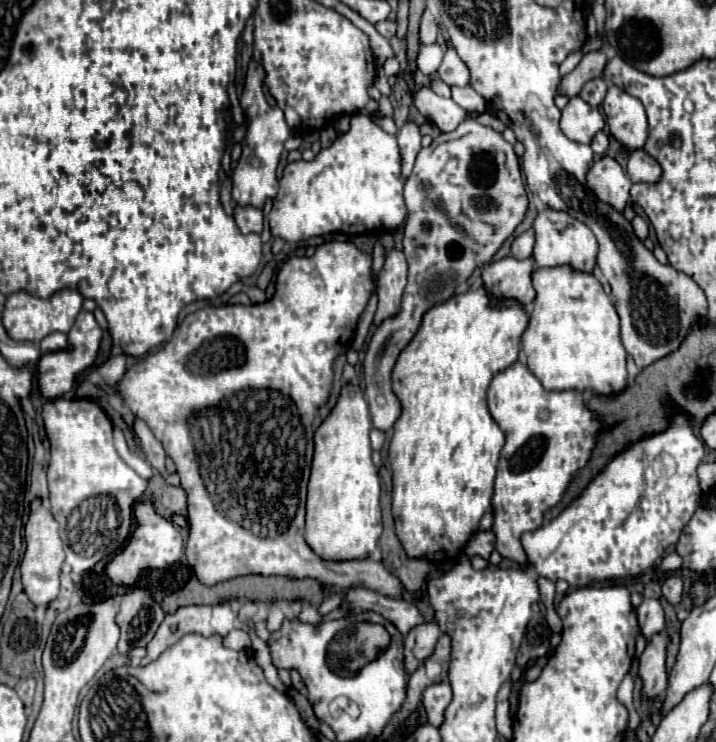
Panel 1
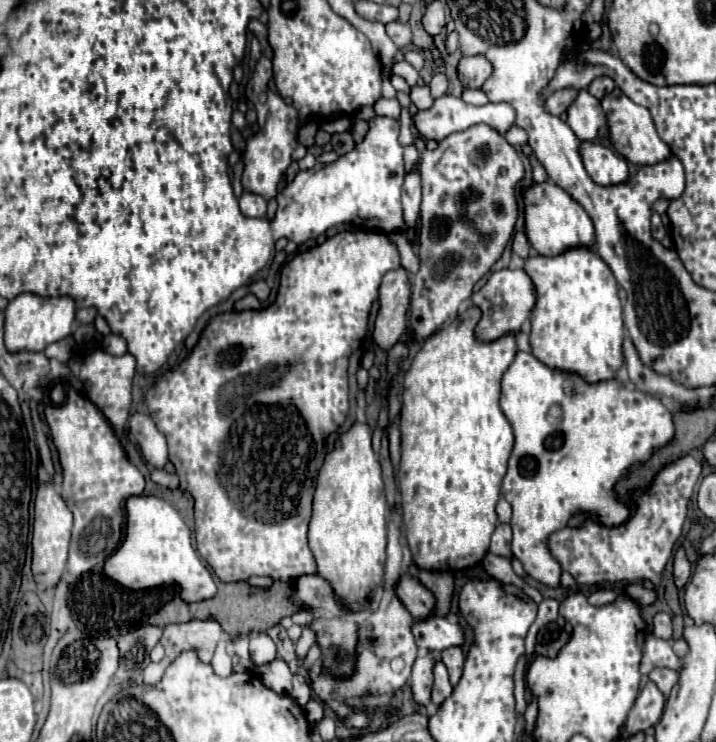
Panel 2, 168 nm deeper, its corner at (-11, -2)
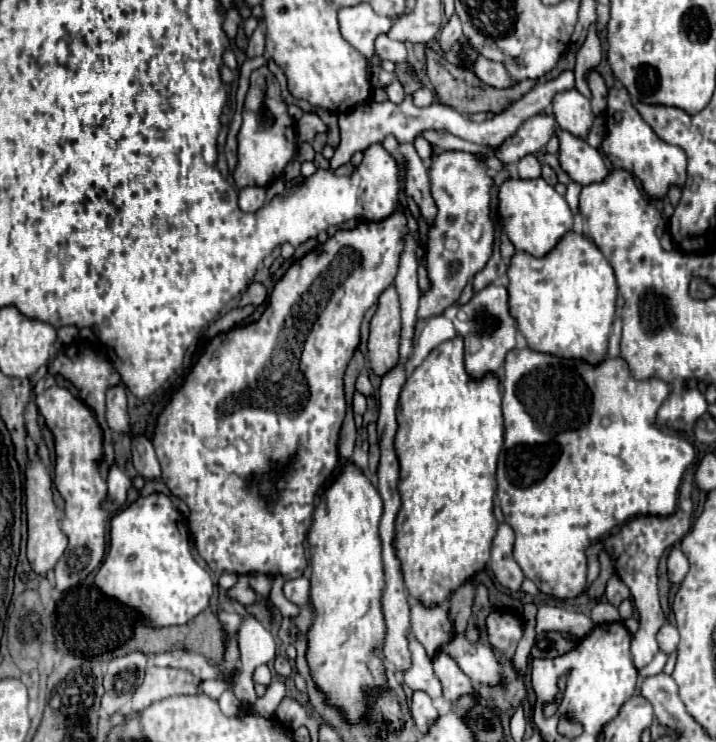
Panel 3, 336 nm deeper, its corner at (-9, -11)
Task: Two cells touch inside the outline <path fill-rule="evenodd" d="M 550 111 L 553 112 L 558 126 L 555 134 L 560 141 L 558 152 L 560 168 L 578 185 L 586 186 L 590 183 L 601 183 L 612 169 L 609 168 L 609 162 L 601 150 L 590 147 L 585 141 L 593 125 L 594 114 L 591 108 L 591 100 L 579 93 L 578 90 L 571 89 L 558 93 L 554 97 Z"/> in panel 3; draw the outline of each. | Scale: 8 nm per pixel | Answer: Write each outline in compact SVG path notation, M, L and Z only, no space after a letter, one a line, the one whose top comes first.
M576 89L558 93L552 102L550 111L556 119L559 129L568 131L571 135L587 139L593 125L593 110L591 100Z
M557 128L559 138L560 168L578 185L586 186L590 183L601 183L606 179L609 162L601 150L592 148L588 142L580 137L571 135L568 131Z

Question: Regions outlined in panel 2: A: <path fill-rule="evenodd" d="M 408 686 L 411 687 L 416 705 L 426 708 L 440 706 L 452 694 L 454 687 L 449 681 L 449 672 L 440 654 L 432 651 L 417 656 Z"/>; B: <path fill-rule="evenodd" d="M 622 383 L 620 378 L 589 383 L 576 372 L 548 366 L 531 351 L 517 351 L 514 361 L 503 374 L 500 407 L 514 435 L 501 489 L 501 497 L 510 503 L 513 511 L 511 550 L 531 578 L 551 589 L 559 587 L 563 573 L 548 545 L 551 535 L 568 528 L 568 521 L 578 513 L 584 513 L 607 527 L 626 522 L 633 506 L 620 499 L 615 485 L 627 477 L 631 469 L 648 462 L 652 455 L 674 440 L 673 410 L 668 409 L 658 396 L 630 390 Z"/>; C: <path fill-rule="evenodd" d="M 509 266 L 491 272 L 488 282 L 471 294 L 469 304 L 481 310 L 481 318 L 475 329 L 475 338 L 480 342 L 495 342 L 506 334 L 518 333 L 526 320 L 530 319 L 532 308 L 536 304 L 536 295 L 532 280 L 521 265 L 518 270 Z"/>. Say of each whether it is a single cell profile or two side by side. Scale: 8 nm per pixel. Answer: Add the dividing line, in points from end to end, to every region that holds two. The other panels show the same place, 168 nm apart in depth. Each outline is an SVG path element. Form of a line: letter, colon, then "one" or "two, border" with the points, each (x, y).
A: two, border (439, 657), (431, 669), (432, 686), (430, 702), (432, 705)
B: one
C: one

